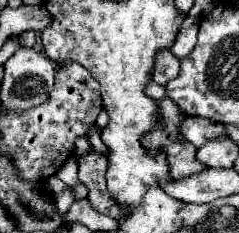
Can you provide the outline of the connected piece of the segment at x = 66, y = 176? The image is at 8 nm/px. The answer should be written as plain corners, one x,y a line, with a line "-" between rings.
70,156
68,160
66,160
66,164
58,170
58,174
56,174
64,184
68,184
68,186
78,186
80,184
80,180
78,180
78,166
76,166
76,158
74,156

